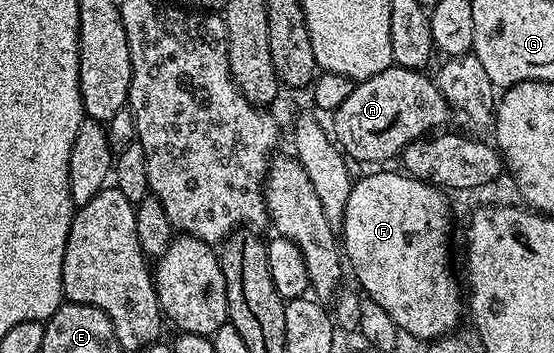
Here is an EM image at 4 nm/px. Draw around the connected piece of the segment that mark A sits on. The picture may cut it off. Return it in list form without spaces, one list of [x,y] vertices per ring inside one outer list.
[[[392,66],[381,70],[381,74],[373,74],[373,78],[358,81],[353,94],[349,94],[349,98],[345,98],[345,102],[341,102],[341,106],[333,113],[333,119],[335,119],[334,143],[352,161],[355,159],[360,160],[363,164],[371,164],[367,166],[379,166],[382,165],[379,164],[382,160],[391,160],[394,156],[396,159],[407,144],[411,144],[415,140],[422,140],[428,134],[442,129],[444,127],[442,124],[446,122],[447,115],[449,115],[447,100],[441,94],[438,83],[432,77],[430,80],[426,76],[427,74],[426,71],[418,68]]]

